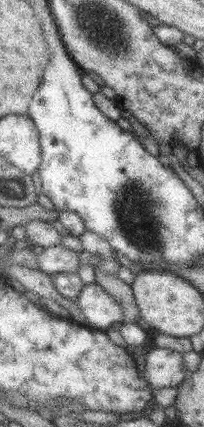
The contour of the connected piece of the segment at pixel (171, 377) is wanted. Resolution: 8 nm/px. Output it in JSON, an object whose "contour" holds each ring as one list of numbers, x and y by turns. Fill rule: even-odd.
{"contour":[[152,348,145,355,144,377,152,387,152,394,157,389,169,390,176,387,186,377,186,368,182,354,166,348]]}

